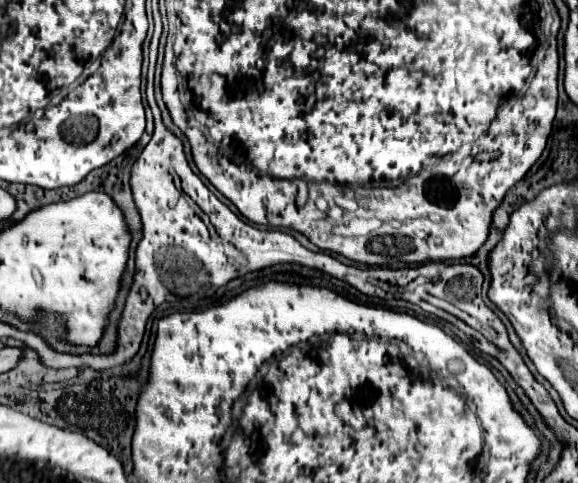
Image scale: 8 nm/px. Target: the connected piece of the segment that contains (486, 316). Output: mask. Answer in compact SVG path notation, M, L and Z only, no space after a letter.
M429 262L429 264L425 264L425 266L419 266L419 268L409 270L407 276L409 276L409 282L411 282L411 280L417 280L417 278L429 280L429 282L431 282L431 290L427 288L429 294L433 294L433 296L437 296L437 298L443 298L443 300L451 302L451 304L457 306L459 310L463 310L463 312L467 312L469 316L477 318L481 324L487 324L487 326L495 328L499 338L507 336L503 322L501 322L501 320L499 320L499 318L483 304L481 296L477 296L479 290L481 290L481 284L483 284L483 276L481 276L481 272L479 272L475 266L471 266L471 264L443 264L443 262Z

